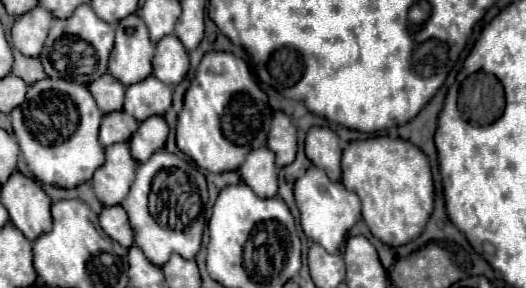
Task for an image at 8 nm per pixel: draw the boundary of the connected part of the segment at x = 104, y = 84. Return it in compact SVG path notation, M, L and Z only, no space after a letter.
M104 74L102 78L98 78L98 82L92 82L88 86L88 90L92 92L92 96L94 96L94 100L96 100L96 104L98 104L102 114L122 110L126 88L114 76Z

